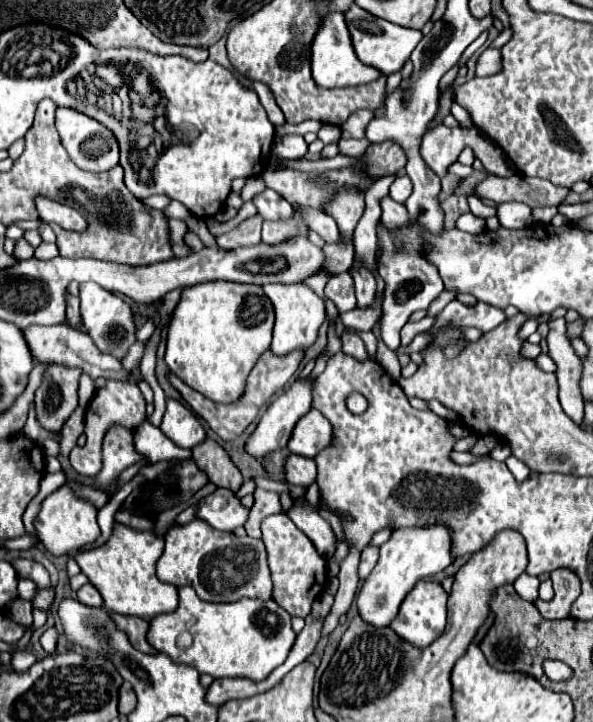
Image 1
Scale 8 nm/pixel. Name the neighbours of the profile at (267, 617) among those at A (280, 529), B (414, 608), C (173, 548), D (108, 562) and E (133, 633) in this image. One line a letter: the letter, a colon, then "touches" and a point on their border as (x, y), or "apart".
A: touches (282, 607)
B: apart
C: touches (222, 602)
D: touches (170, 611)
E: touches (149, 640)

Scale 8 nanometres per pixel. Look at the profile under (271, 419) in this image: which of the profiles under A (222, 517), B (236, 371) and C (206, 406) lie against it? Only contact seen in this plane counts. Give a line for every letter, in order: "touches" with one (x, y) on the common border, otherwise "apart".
A: apart
B: apart
C: touches (274, 397)

